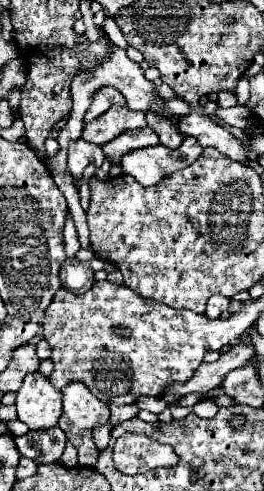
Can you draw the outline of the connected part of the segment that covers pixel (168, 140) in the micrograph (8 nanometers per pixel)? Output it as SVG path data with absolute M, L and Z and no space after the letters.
M149 113L147 115L147 125L159 135L161 145L171 147L171 149L177 149L181 145L181 141L183 141L181 133L177 129L171 129L171 125L167 125L167 121L163 121L159 115Z

